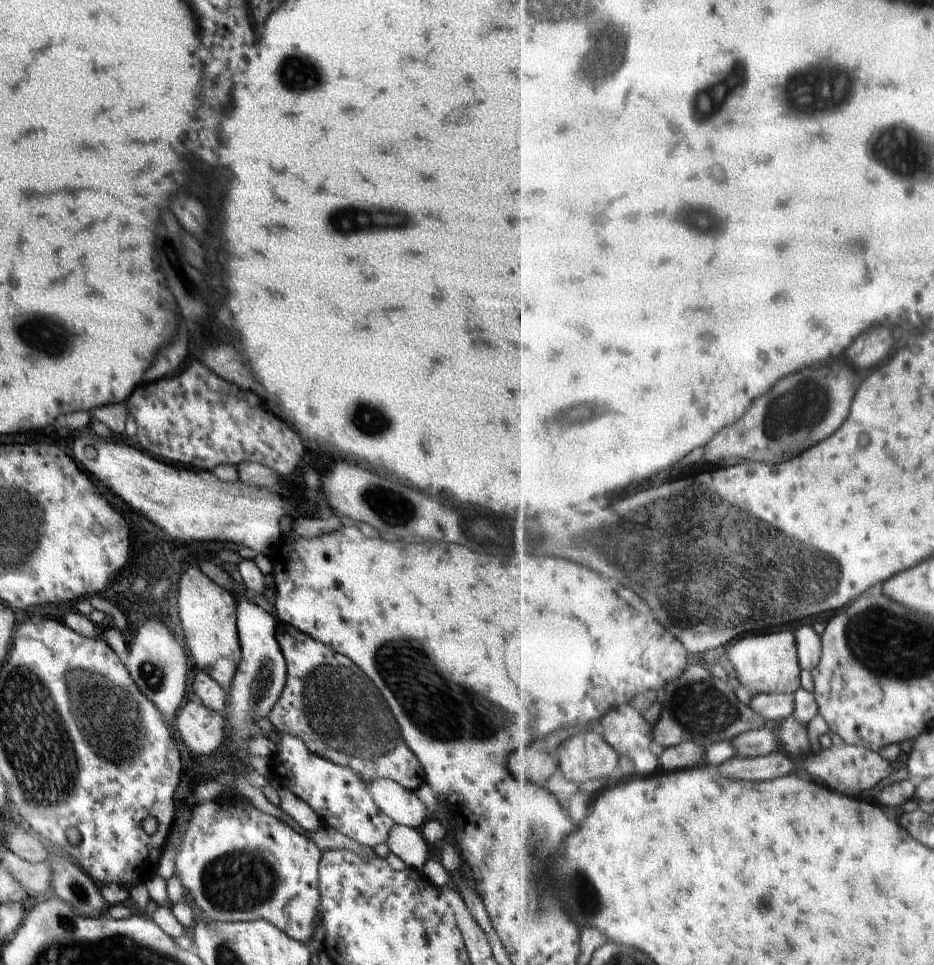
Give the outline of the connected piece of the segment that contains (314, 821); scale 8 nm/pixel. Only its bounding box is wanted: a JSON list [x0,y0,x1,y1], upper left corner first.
[271,782,324,832]

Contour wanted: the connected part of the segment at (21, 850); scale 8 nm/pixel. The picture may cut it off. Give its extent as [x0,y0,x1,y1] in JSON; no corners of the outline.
[1,828,49,863]

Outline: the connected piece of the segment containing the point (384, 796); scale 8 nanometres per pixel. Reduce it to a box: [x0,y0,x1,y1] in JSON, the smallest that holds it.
[367,779,429,830]

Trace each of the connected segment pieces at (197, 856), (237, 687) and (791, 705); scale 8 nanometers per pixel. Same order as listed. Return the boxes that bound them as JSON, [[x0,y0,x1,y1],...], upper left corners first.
[[174,795,321,947],[228,598,288,779],[749,694,796,728]]

